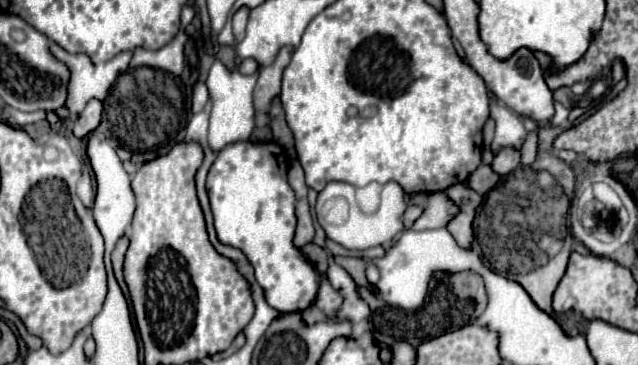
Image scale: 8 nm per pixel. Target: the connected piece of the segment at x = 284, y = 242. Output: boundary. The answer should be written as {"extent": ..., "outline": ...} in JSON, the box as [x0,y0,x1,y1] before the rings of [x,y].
{"extent":[207,142,319,314],"outline":[[[237,142],[225,146],[207,176],[207,194],[221,244],[245,252],[265,300],[281,314],[303,312],[315,302],[319,274],[293,244],[297,230],[295,192],[287,182],[289,158],[277,142]]]}

